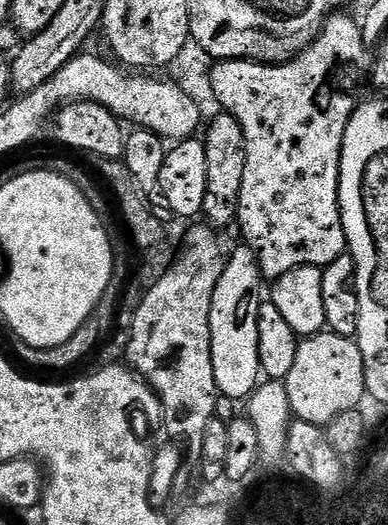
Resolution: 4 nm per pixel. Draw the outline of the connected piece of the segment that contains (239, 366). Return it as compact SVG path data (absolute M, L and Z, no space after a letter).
M248 247L228 254L225 270L211 299L211 363L215 371L218 394L229 396L236 403L244 402L262 380L259 359L259 307L261 297L261 266Z

